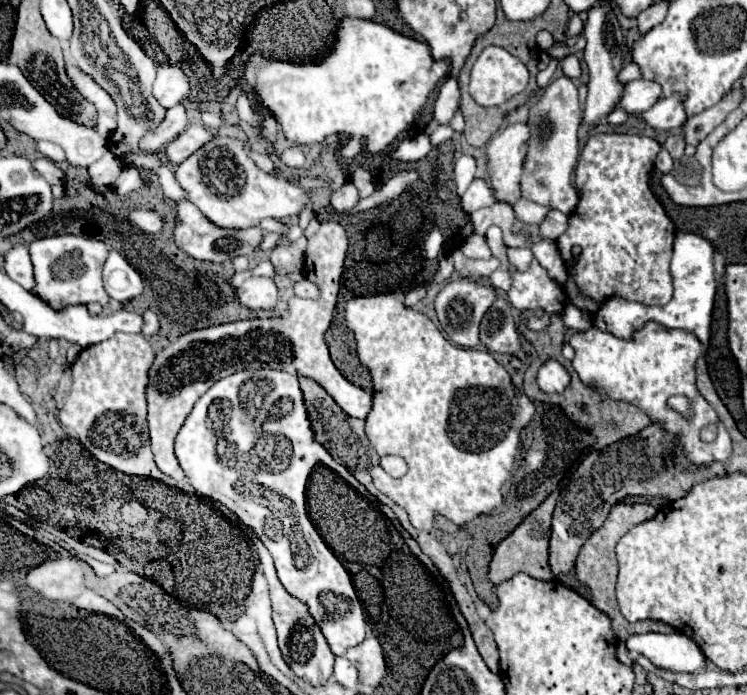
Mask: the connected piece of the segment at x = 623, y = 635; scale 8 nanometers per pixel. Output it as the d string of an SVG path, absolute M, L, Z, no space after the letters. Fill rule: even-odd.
M627 498L627 502L649 502L649 504L617 504L613 510L611 510L611 516L605 520L605 524L593 532L593 536L583 544L581 552L579 552L579 562L577 562L577 572L567 572L563 576L559 576L559 580L563 584L567 584L569 588L575 588L583 598L589 600L589 590L591 590L591 602L593 606L597 606L601 612L605 612L609 618L611 618L611 626L613 626L613 632L617 636L617 640L625 642L629 636L633 634L643 634L643 632L675 632L671 626L663 624L663 622L653 622L653 620L641 620L641 622L627 622L621 612L619 612L619 606L617 606L617 598L615 598L615 582L617 582L617 560L615 560L615 546L617 542L621 540L621 536L625 536L635 524L643 522L643 520L649 520L657 514L657 508L661 508L667 500L665 498ZM579 580L579 582L577 582ZM585 586L585 588L583 588ZM589 588L589 590L587 590Z

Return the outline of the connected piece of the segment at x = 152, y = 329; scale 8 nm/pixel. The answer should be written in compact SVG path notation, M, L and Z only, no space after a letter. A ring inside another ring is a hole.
M147 310L147 312L143 314L143 320L145 320L145 324L143 324L143 332L141 332L141 334L145 334L145 336L157 334L157 330L159 330L159 320L157 320L157 316L155 316L151 310Z

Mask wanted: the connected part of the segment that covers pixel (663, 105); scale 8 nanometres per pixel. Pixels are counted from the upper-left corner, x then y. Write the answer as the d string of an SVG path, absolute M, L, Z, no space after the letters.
M683 96L663 98L655 106L645 110L643 114L639 114L637 118L641 122L645 122L647 126L651 126L653 130L673 130L673 128L679 128L683 124L683 120L687 118L685 112L683 112L681 102L683 102Z

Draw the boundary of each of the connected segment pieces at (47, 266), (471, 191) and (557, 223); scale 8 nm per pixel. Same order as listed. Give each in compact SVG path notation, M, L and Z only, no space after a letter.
M63 234L51 238L39 238L29 246L33 262L33 292L49 304L53 310L63 310L73 304L97 302L103 308L109 306L109 296L101 282L101 268L109 256L109 246L95 238Z
M475 178L471 182L471 186L467 188L467 192L461 196L461 204L467 214L471 214L473 210L479 210L479 208L493 206L495 202L497 202L497 194L495 194L495 188L491 186L489 178Z
M551 210L547 218L539 224L539 230L541 230L541 238L557 238L561 234L561 212Z

